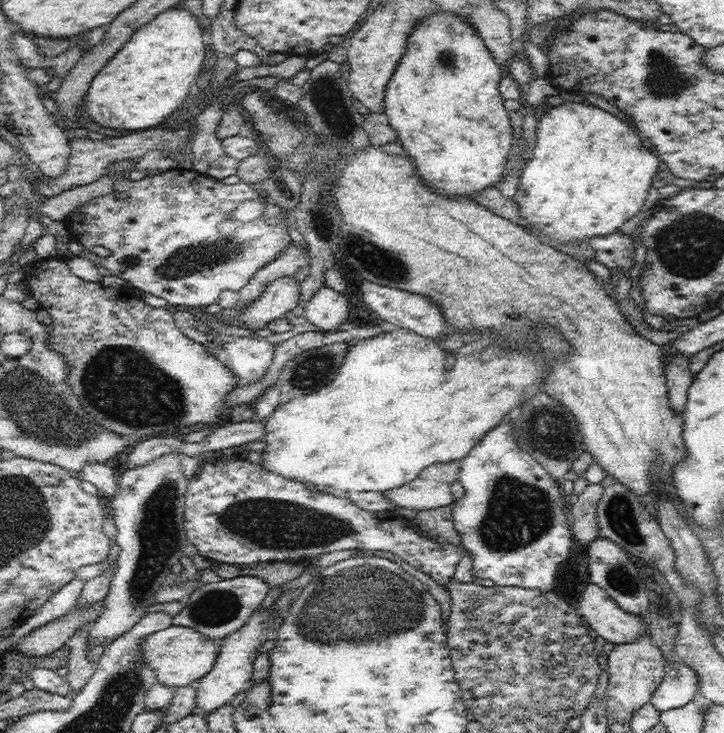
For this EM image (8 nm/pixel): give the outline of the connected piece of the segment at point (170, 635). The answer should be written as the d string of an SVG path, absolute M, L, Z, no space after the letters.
M173 624L144 638L141 650L145 661L155 670L157 682L166 686L185 687L212 670L223 640L214 641L192 628Z

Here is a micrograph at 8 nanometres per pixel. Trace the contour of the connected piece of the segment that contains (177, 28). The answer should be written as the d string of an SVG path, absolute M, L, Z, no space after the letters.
M184 9L164 10L134 31L126 46L98 72L83 102L86 117L100 126L129 132L160 126L184 102L190 86L199 78L206 42L196 16Z

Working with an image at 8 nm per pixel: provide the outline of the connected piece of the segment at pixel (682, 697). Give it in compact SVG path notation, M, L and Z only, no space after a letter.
M676 661L666 669L663 681L654 691L650 702L662 713L682 708L692 699L699 697L699 684L696 671L682 661Z

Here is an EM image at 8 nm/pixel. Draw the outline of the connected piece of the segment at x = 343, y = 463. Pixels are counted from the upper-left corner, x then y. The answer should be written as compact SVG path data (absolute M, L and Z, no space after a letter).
M398 328L396 332L386 332L386 334L382 334L382 336L376 336L371 337L370 339L360 339L358 340L356 345L353 345L349 348L348 355L346 355L346 359L342 362L342 367L340 367L340 371L338 371L338 374L335 374L334 381L330 383L329 386L326 386L324 388L318 389L314 393L308 394L308 395L300 395L299 397L292 398L289 402L286 403L280 403L277 406L276 412L268 418L268 422L265 422L266 426L266 434L264 434L264 437L261 438L262 441L266 442L266 448L263 449L261 452L261 465L265 470L269 470L269 472L275 472L276 474L279 474L280 476L283 476L284 478L287 478L288 480L295 480L296 482L304 482L309 487L315 488L316 491L322 491L322 492L330 492L330 493L336 493L340 495L346 495L350 493L350 491L354 492L380 492L380 493L386 493L387 491L399 488L400 486L411 482L412 480L415 480L417 476L426 468L430 467L432 465L436 465L438 463L447 463L450 461L460 461L461 458L464 458L470 450L473 449L473 446L478 444L482 438L486 436L512 410L512 408L516 408L518 404L520 404L520 400L526 396L526 390L530 388L530 386L538 386L540 382L542 382L542 378L544 378L544 366L542 364L546 364L546 362L550 362L550 358L552 356L564 356L566 352L570 352L572 350L571 344L563 337L563 334L560 334L559 332L554 332L554 330L548 330L548 328L540 328L540 352L526 352L526 354L522 354L522 352L510 352L510 356L506 354L506 352L498 352L500 350L500 346L502 346L502 340L498 340L498 342L492 342L492 334L488 332L488 330L484 330L484 336L480 334L482 330L478 331L478 334L458 334L458 331L452 331L456 332L456 334L450 334L450 336L444 336L444 338L440 338L440 340L436 340L436 342L432 342L430 338L424 338L424 336L420 336L419 334L416 334L415 332L412 332L412 330L408 330L406 328Z

